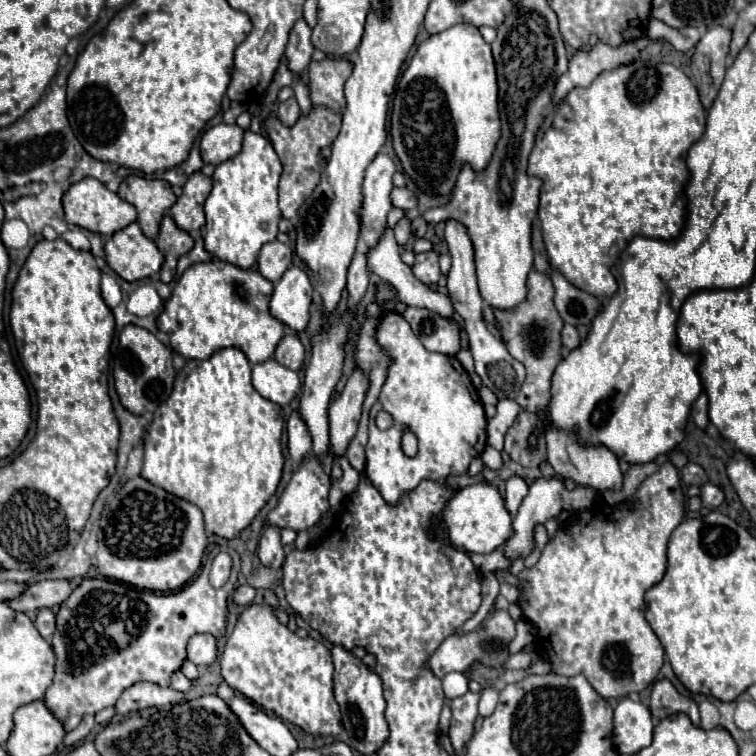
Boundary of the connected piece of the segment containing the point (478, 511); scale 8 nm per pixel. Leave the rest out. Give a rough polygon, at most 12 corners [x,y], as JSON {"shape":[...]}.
{"shape":[[496,486],[458,490],[442,510],[448,540],[488,554],[512,536]]}

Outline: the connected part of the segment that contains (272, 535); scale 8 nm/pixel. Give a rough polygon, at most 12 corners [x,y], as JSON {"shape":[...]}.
{"shape":[[268,526],[260,538],[262,566],[278,570],[284,562],[280,530]]}

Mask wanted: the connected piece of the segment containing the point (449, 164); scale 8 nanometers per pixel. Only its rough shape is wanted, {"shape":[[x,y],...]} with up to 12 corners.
{"shape":[[476,26],[420,42],[392,102],[404,174],[450,196],[500,140]]}

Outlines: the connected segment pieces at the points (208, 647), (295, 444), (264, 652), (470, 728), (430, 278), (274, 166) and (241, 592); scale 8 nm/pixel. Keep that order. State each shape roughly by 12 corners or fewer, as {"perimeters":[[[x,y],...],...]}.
{"perimeters":[[[212,634],[190,638],[188,660],[208,666],[216,660],[216,638]],[[298,412],[288,418],[288,452],[300,464],[312,438]],[[250,604],[224,680],[310,734],[340,732],[330,650]],[[466,692],[450,702],[448,736],[456,754],[464,752],[480,694]],[[436,252],[416,254],[414,276],[424,284],[440,278]],[[244,130],[216,166],[204,246],[250,268],[276,240],[282,164]],[[238,586],[236,604],[248,606],[256,596],[254,586]]]}

